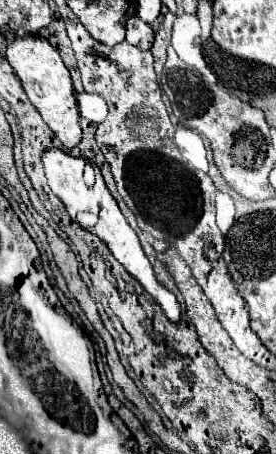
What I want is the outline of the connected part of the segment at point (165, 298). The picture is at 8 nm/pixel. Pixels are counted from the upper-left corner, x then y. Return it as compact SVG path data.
M56 147L52 149L46 149L42 153L42 165L44 165L44 173L46 173L46 179L48 179L48 185L50 189L54 191L54 195L64 203L66 211L84 227L88 229L90 233L98 235L112 251L112 255L124 265L124 269L140 281L140 285L158 301L158 305L162 307L162 311L166 313L166 317L172 321L172 323L178 323L180 321L180 303L176 301L176 297L166 289L162 287L156 277L154 277L154 269L152 269L152 263L148 261L148 257L144 255L142 251L142 245L138 241L138 235L134 233L134 229L128 225L126 217L122 215L116 199L110 195L106 183L104 183L104 177L100 173L100 169L95 167L91 162L82 157L74 157L74 155L68 155Z

